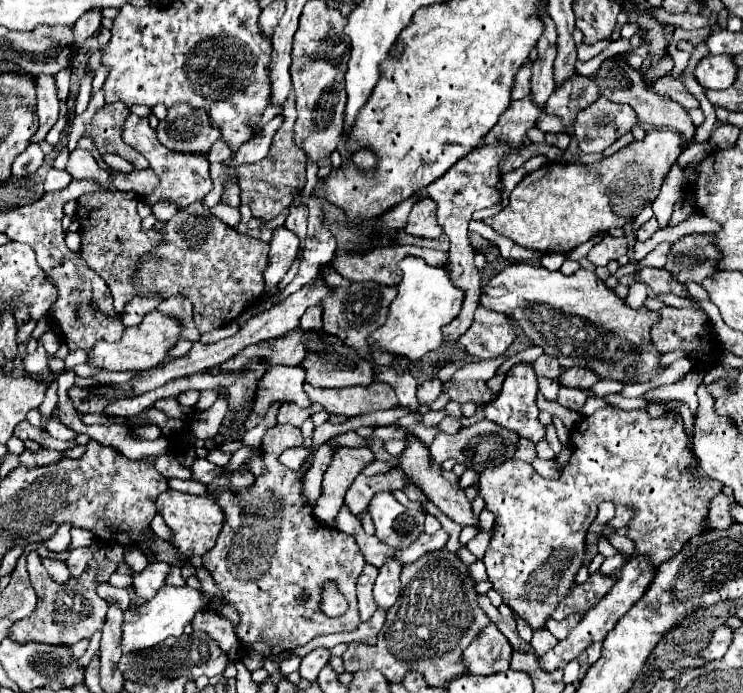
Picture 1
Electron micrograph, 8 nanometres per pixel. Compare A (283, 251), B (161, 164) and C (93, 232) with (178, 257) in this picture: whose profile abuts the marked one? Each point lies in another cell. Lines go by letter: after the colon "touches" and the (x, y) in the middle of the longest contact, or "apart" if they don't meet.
A: touches (263, 272)
B: touches (190, 203)
C: touches (137, 263)

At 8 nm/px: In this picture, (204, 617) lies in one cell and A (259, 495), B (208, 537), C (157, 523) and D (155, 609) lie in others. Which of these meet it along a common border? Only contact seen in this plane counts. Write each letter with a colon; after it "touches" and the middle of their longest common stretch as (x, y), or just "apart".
A: touches (238, 639)
B: apart
C: apart
D: touches (196, 614)

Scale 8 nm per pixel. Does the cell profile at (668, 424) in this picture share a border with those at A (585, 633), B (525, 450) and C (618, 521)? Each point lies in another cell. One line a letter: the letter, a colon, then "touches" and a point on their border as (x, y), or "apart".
A: touches (646, 558)
B: touches (521, 460)
C: touches (628, 508)

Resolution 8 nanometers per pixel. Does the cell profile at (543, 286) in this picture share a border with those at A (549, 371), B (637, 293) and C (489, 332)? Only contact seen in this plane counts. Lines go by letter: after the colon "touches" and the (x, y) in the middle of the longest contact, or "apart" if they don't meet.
A: touches (556, 358)
B: touches (628, 306)
C: touches (498, 312)

